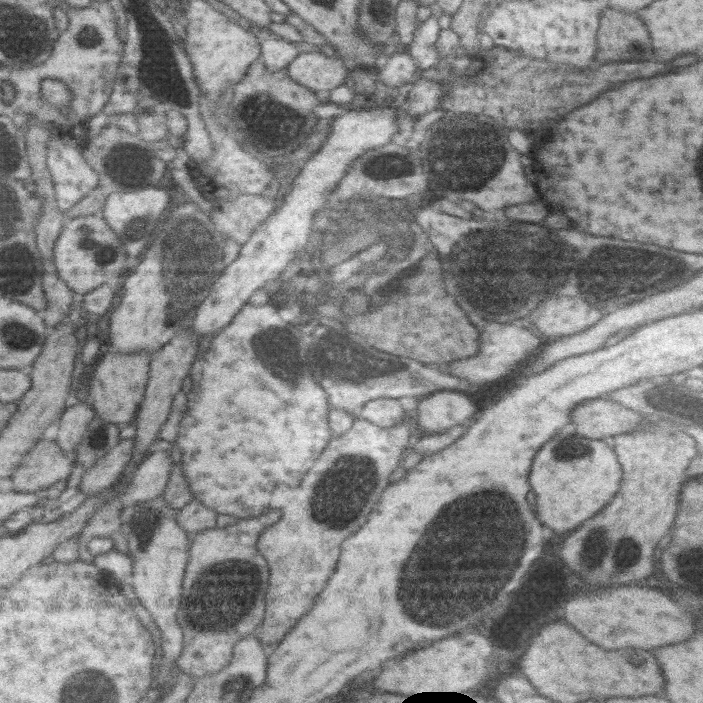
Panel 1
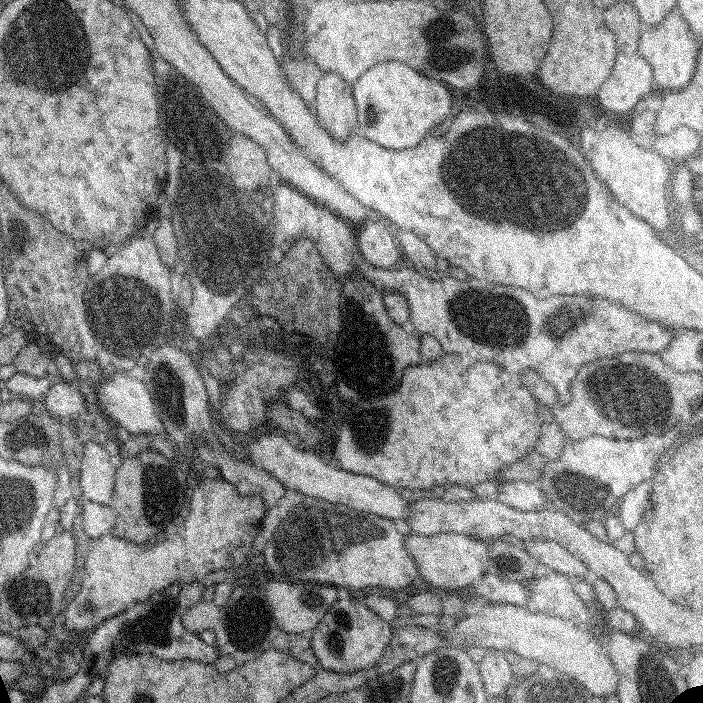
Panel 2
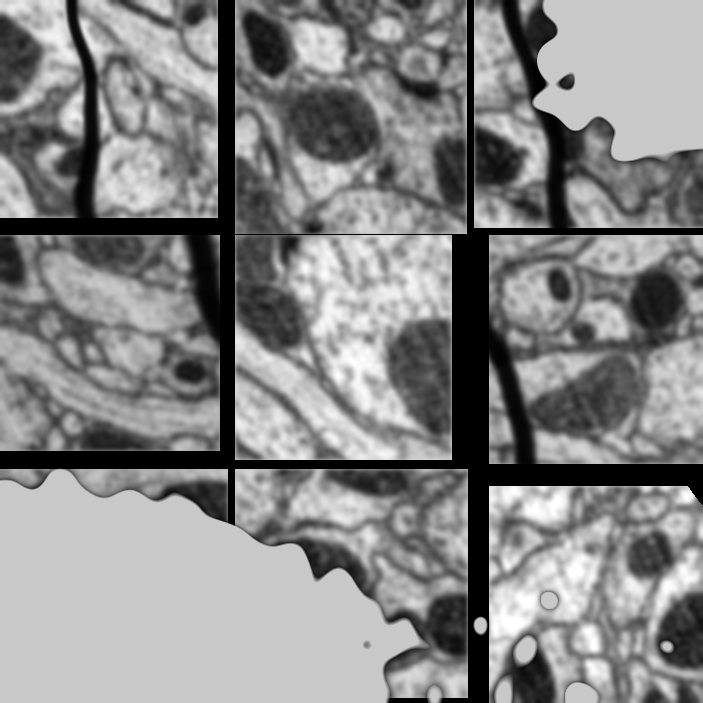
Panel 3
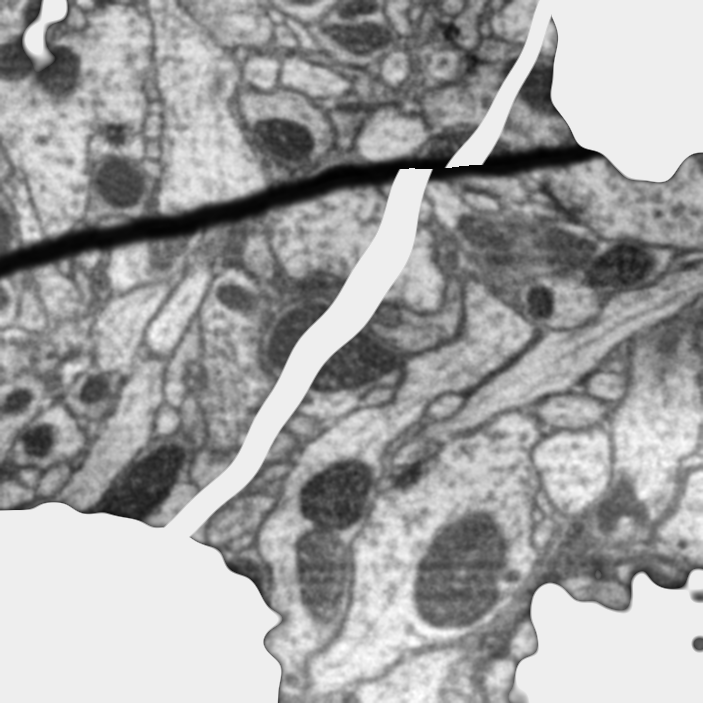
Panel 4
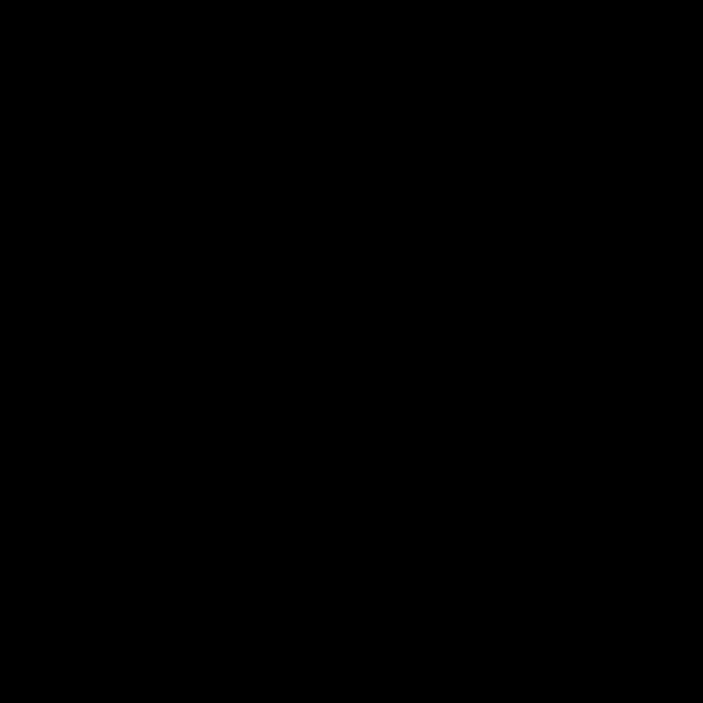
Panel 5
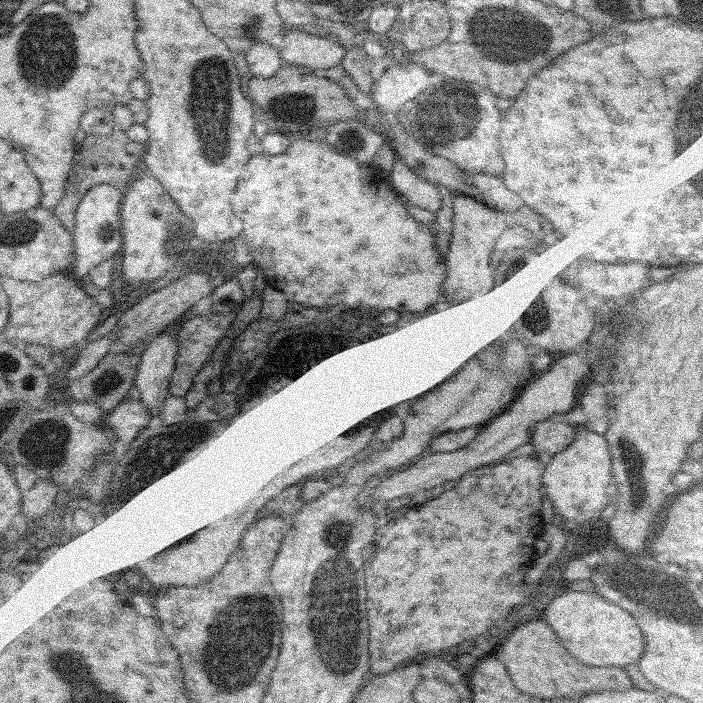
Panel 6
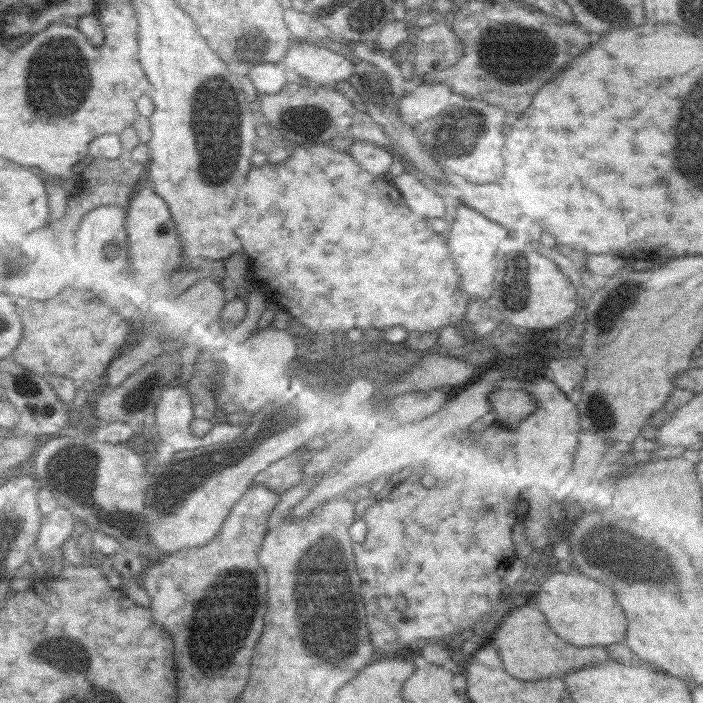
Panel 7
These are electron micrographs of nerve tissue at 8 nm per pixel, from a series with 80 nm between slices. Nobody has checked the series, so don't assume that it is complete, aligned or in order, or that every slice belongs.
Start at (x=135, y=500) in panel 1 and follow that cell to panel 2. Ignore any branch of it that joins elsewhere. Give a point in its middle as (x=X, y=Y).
(x=526, y=495)

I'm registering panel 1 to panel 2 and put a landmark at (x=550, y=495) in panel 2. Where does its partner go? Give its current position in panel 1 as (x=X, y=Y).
(x=152, y=493)

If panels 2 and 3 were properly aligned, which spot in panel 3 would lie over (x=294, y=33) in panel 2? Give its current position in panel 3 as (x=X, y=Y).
(x=175, y=178)

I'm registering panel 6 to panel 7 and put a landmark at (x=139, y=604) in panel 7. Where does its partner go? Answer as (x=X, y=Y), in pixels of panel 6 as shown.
(x=147, y=621)

